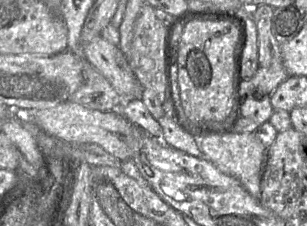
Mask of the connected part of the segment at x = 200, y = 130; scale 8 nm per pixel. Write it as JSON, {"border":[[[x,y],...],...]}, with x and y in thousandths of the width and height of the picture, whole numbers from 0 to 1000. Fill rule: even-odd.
{"border":[[[560,482],[570,535],[635,611],[638,637],[668,695],[720,761],[769,788],[831,881],[850,872],[850,796],[870,699],[870,664],[834,584],[759,584],[733,566],[697,566],[668,549],[586,531]]]}

